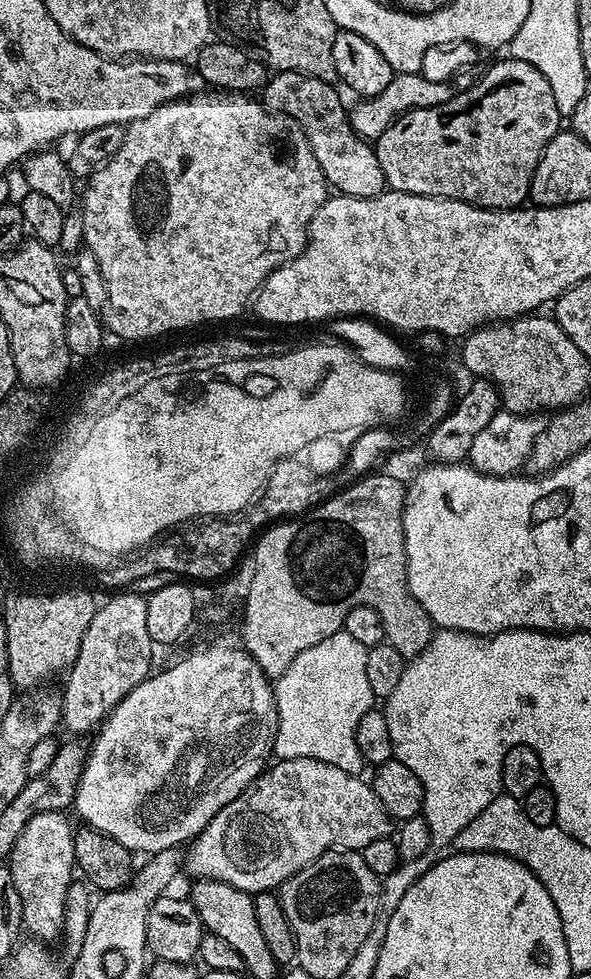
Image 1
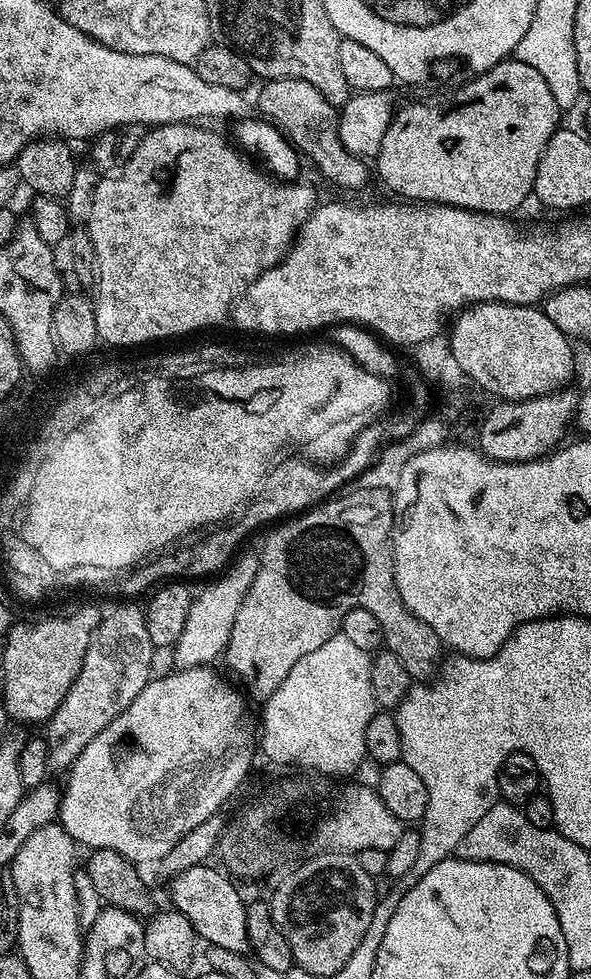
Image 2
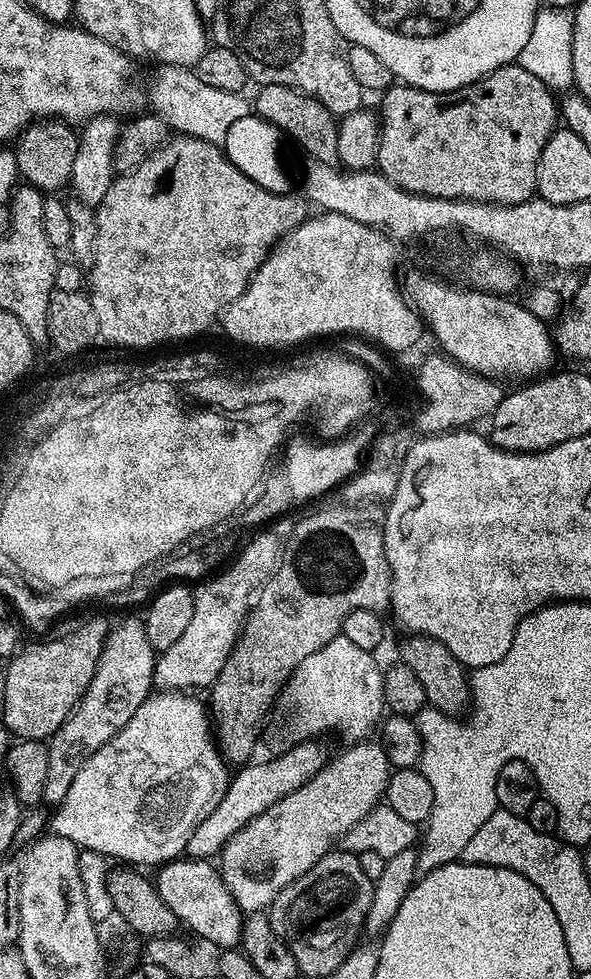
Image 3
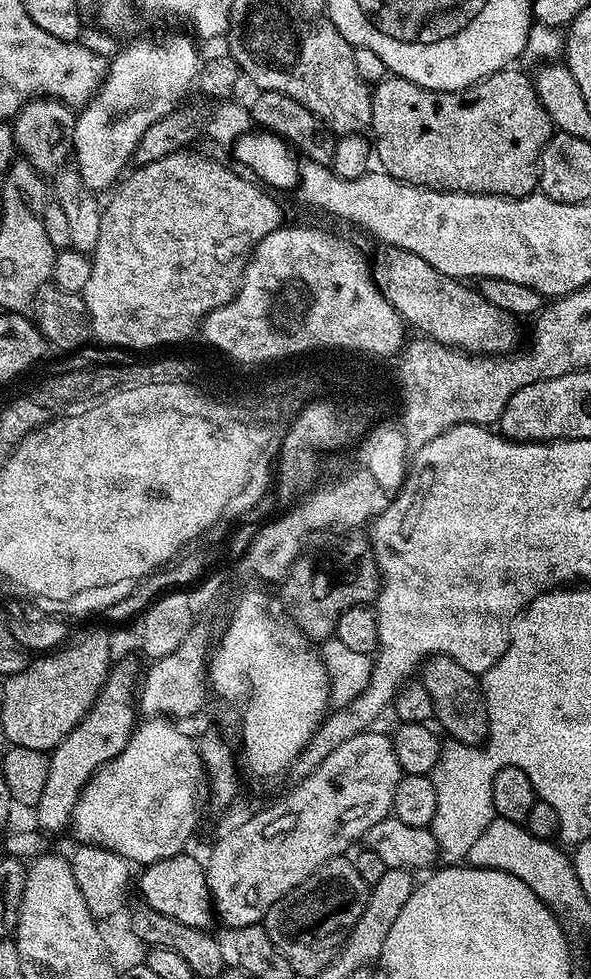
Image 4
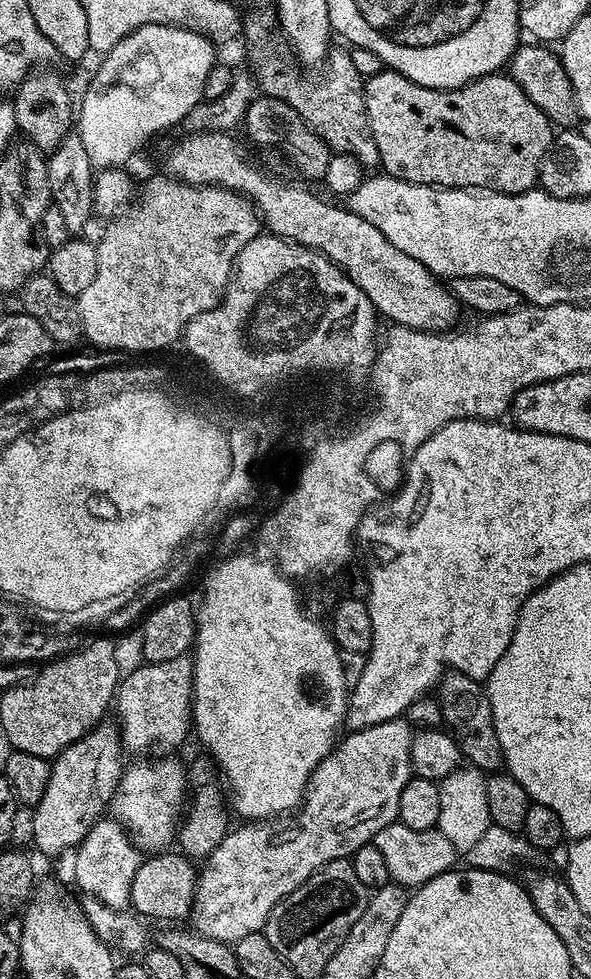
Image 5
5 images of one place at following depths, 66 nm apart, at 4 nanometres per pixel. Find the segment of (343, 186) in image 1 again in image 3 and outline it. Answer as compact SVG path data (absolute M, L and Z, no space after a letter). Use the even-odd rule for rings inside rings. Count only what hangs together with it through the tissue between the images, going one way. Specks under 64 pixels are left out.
M266 84L259 91L256 98L254 97L255 115L280 128L297 149L305 148L311 159L320 160L323 164L337 163L338 120L330 110L326 110L326 106L322 106L322 102L318 102L313 96L307 96L304 92L299 92L297 88L281 84Z

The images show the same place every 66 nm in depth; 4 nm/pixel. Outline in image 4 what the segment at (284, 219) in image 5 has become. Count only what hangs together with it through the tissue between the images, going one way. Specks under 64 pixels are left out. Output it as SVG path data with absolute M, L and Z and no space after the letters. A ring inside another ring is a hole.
M387 246L379 249L376 261L370 264L370 275L378 286L378 290L394 306L405 325L409 329L417 328L421 337L436 340L447 348L458 348L461 352L473 354L507 354L517 347L520 340L520 328L517 317L506 310L500 310L498 306L490 306L479 291L467 288L463 279L442 274L442 270L434 270L430 262L418 258L418 254L410 254L401 248Z

